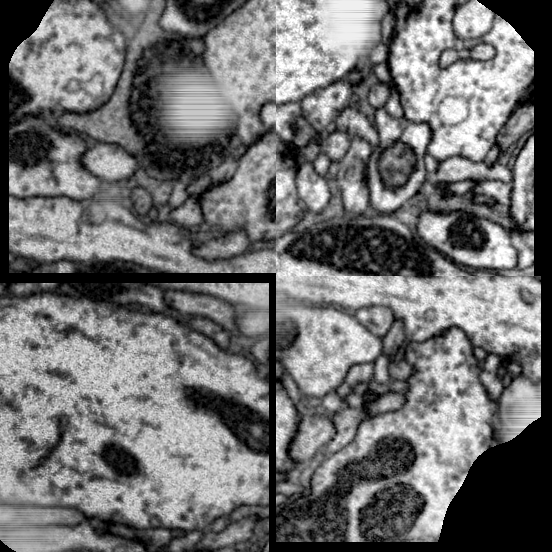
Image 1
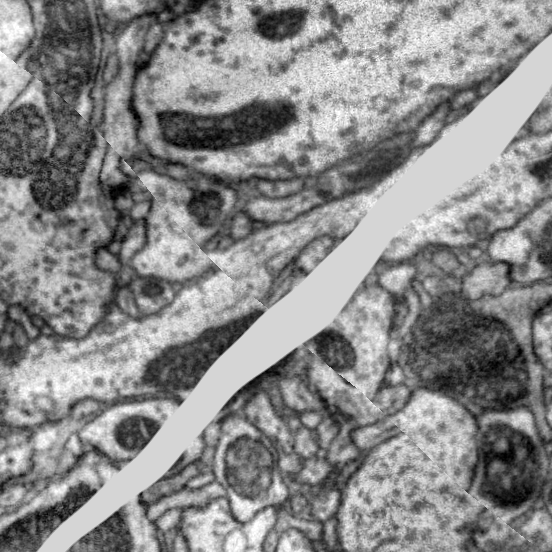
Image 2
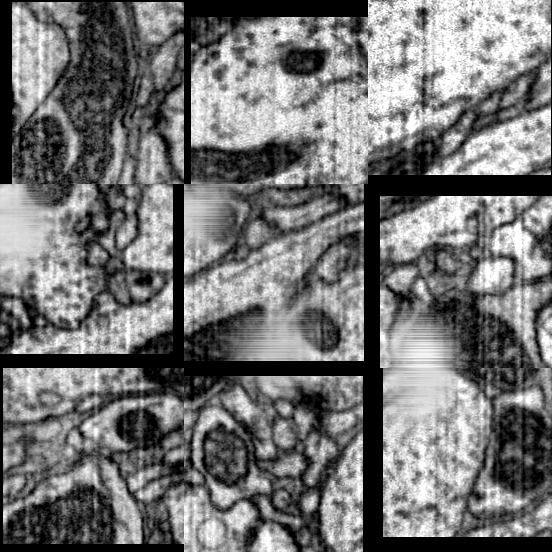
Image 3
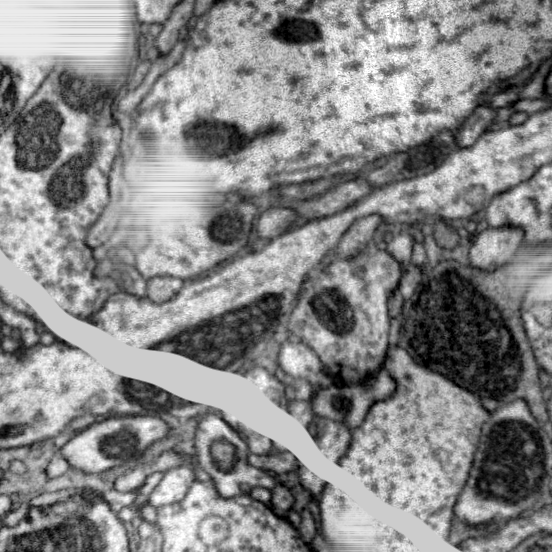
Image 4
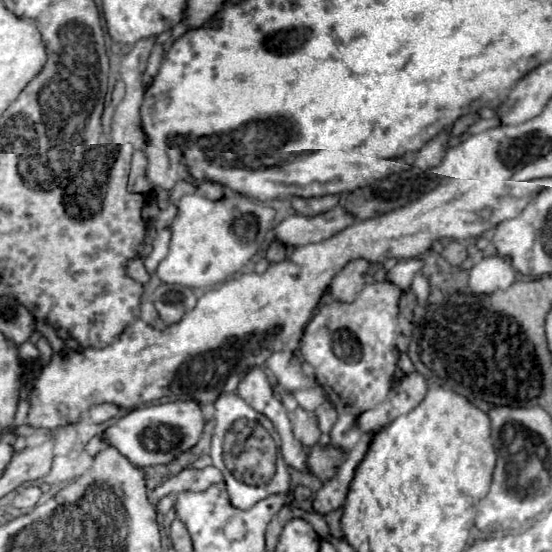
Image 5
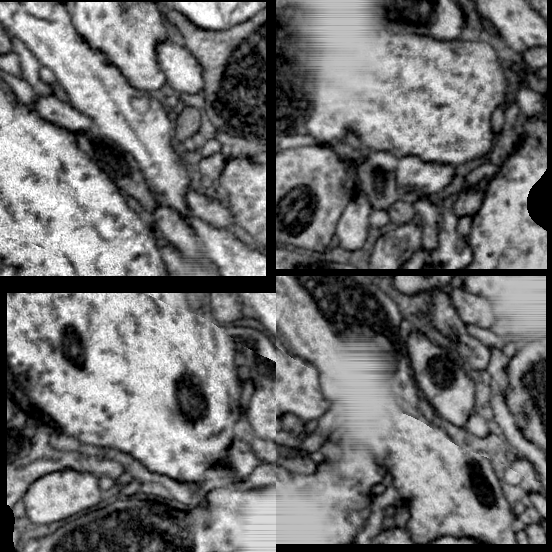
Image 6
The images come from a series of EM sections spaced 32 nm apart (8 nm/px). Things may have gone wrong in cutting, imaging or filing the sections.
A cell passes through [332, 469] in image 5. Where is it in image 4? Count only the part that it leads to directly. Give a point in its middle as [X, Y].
[286, 462]

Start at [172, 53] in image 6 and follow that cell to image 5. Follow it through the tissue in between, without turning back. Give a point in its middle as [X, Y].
[492, 274]

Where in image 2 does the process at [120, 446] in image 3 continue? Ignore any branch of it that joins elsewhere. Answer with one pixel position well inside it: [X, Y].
[120, 434]

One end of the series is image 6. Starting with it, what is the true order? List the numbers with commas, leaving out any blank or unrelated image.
6, 4, 1, 3, 2, 5

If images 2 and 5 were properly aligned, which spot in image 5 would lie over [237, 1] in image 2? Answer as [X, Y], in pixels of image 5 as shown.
[238, 17]

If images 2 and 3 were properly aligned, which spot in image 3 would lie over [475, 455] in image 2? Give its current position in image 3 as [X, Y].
[489, 437]

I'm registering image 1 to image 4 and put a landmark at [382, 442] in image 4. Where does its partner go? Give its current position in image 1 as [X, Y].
[281, 76]

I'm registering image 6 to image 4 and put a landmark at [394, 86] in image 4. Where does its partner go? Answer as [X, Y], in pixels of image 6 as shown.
[49, 205]

